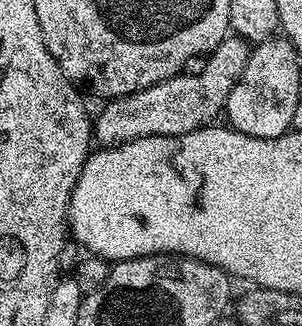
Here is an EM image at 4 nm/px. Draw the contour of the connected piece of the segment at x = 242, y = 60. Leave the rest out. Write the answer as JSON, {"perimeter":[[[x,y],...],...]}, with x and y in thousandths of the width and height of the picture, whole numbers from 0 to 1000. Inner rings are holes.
{"perimeter":[[[762,107],[745,113],[712,144],[705,160],[675,178],[669,206],[656,224],[603,218],[576,236],[540,242],[483,273],[464,273],[454,285],[430,285],[421,298],[381,298],[344,313],[334,350],[318,350],[305,374],[308,417],[318,442],[334,451],[401,445],[411,433],[444,433],[464,420],[550,420],[553,414],[606,414],[649,396],[669,396],[675,383],[715,374],[735,356],[752,291],[765,291],[765,267],[805,230],[805,206],[818,206],[818,181],[831,160],[828,129],[801,113]]]}

